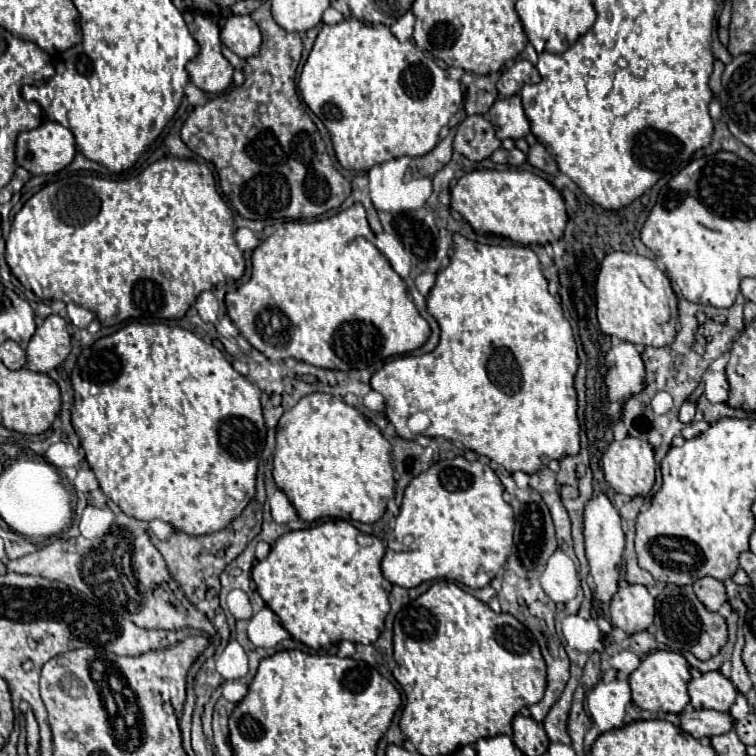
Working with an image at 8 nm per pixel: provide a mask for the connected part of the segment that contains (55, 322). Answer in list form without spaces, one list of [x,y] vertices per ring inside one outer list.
[[[49,315],[41,327],[37,327],[35,335],[27,345],[27,367],[37,373],[49,373],[57,365],[61,365],[71,353],[71,335],[67,333],[67,321],[59,315]]]

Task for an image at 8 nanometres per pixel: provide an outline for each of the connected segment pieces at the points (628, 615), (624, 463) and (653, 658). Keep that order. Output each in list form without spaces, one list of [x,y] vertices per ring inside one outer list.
[[[621,585],[611,599],[609,611],[613,625],[633,635],[653,623],[655,599],[643,585]]]
[[[637,437],[611,441],[603,453],[605,481],[615,493],[629,497],[647,495],[655,483],[653,447]]]
[[[655,651],[647,655],[641,665],[631,673],[629,685],[633,693],[633,703],[639,709],[647,711],[669,711],[669,713],[681,713],[685,705],[689,703],[687,683],[689,683],[689,663],[681,653],[675,651]]]

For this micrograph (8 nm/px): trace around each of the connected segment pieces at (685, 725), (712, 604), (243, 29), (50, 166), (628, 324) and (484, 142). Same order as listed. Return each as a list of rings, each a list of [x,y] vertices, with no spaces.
[[[693,711],[693,713],[681,713],[681,729],[691,733],[693,737],[713,737],[713,735],[725,735],[725,731],[731,731],[735,725],[735,719],[731,713],[723,711]]]
[[[701,577],[693,583],[695,595],[699,601],[709,609],[709,611],[719,611],[719,607],[727,601],[727,591],[725,585],[719,579],[713,577]]]
[[[229,15],[221,29],[221,41],[241,59],[247,59],[261,49],[261,31],[249,15]]]
[[[53,121],[41,123],[37,129],[23,131],[17,137],[17,165],[31,175],[57,173],[75,157],[73,133]]]
[[[613,251],[605,255],[597,283],[597,319],[605,335],[629,341],[643,347],[667,347],[677,335],[677,295],[669,277],[655,265],[653,259],[637,253]]]
[[[471,115],[459,123],[453,149],[471,161],[483,161],[501,149],[501,141],[485,115]]]

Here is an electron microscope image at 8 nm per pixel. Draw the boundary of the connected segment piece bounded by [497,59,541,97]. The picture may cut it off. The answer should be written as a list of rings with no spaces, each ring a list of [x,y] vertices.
[[[517,61],[513,67],[509,67],[501,79],[497,81],[497,91],[501,97],[513,97],[521,91],[525,83],[539,83],[541,75],[529,61]]]

